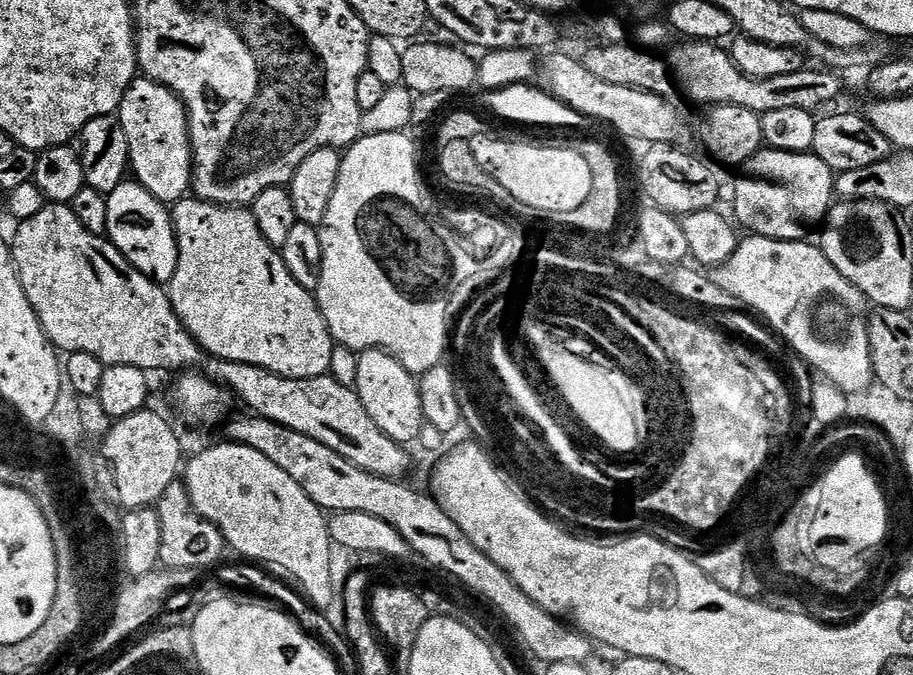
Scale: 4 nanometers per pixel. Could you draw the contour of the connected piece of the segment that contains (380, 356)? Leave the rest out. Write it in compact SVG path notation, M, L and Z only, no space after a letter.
M367 348L359 353L359 357L355 389L362 398L362 406L366 406L366 414L370 414L370 418L378 422L378 430L385 432L392 440L409 442L408 440L418 439L420 431L425 431L426 425L417 377L383 348Z

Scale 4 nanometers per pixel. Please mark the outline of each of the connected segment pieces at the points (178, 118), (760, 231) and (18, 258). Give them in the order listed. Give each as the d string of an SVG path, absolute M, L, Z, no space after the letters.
M138 76L127 88L118 115L126 130L129 167L137 183L165 205L185 199L192 188L192 148L188 113L180 98L164 84Z
M765 147L743 165L744 177L736 184L736 216L741 229L775 240L804 240L811 224L819 225L834 203L834 171L812 152L783 152Z
M45 203L42 210L38 210L38 214L34 214L34 218L26 218L19 221L15 225L16 237L11 237L12 257L16 263L16 269L20 275L22 282L22 290L26 290L26 298L30 298L30 306L34 306L34 310L38 314L41 326L48 339L61 353L81 352L82 354L94 354L94 358L98 358L105 366L117 364L118 366L138 366L146 373L155 374L155 372L176 372L181 370L192 370L206 360L206 353L201 348L189 332L184 328L184 323L178 318L178 314L172 308L172 302L168 299L167 291L155 280L151 280L146 274L142 274L136 267L130 263L125 256L118 251L112 244L112 241L104 236L95 236L90 234L90 230L86 230L86 226L82 226L82 222L78 222L78 218L74 214L72 207L66 204Z

